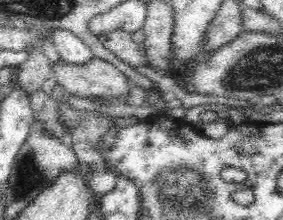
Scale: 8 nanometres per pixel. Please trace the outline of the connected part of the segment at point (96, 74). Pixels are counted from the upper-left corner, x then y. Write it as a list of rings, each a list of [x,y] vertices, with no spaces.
[[[94,57],[80,65],[70,64],[62,58],[51,64],[53,80],[62,84],[75,96],[98,96],[116,100],[128,94],[132,82],[111,63]]]

